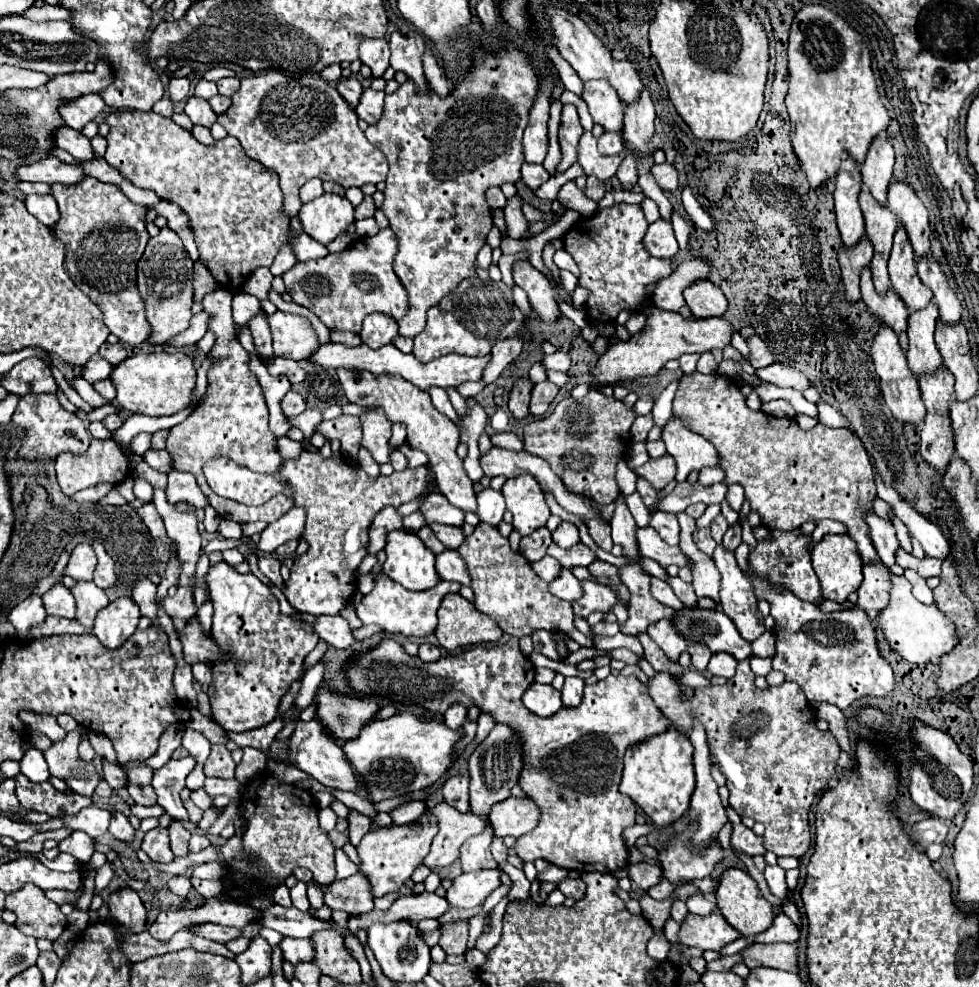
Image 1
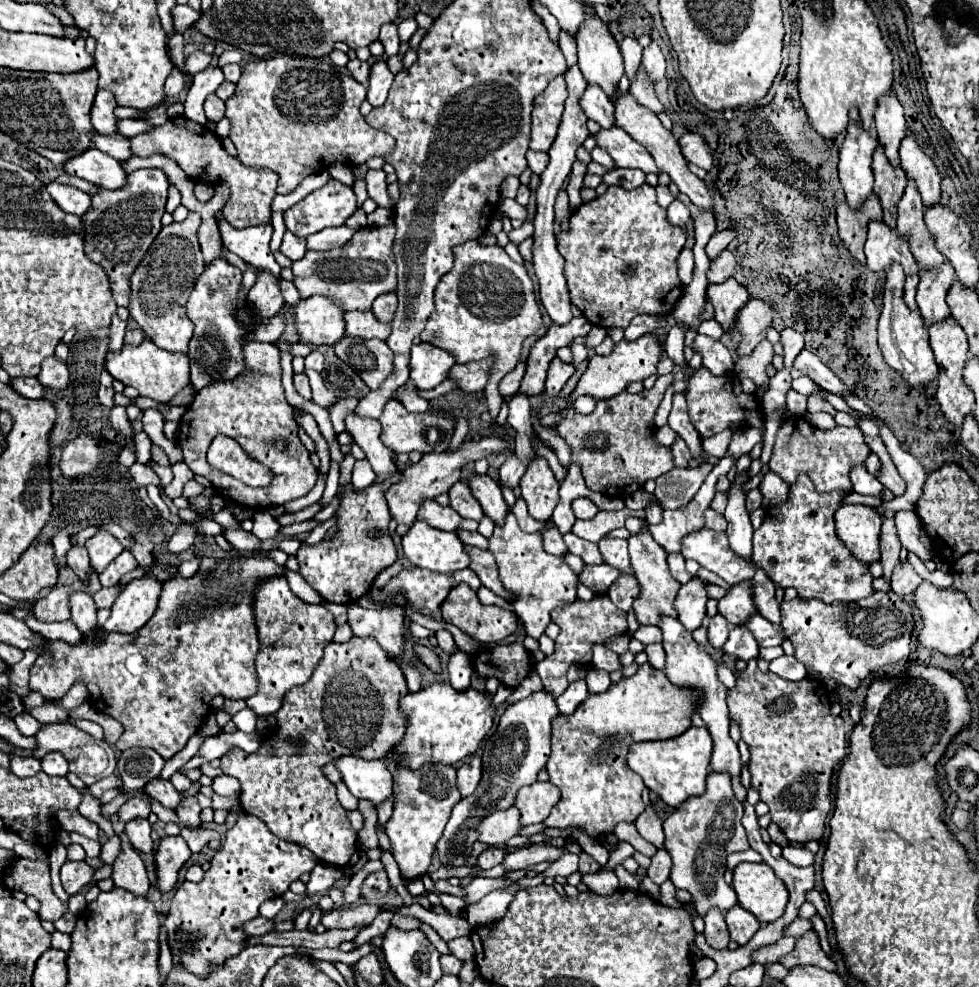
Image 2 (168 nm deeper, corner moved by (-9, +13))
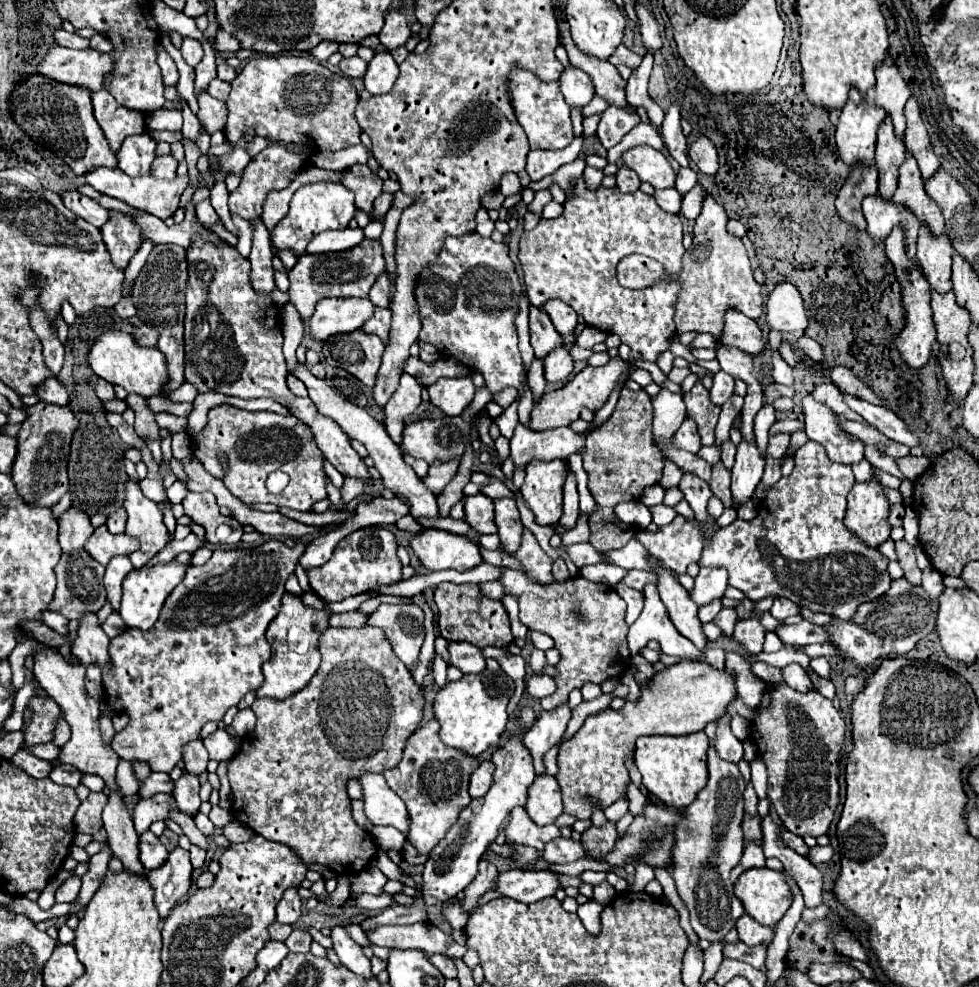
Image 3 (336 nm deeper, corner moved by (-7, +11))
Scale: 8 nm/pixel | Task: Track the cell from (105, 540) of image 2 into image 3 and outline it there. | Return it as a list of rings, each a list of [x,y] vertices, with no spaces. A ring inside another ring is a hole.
[[[99,526],[95,528],[93,536],[85,542],[85,550],[103,566],[107,566],[107,562],[113,556],[119,554],[133,554],[135,550],[139,550],[139,540],[131,538],[127,534],[111,534],[107,530],[107,526]]]

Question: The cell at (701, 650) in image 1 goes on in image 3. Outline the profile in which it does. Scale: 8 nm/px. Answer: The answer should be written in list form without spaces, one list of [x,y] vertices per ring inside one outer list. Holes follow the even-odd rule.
[[[723,608],[723,610],[715,616],[713,622],[725,632],[725,636],[731,636],[731,634],[733,634],[733,628],[735,628],[735,624],[737,624],[737,614],[735,614],[733,608]]]

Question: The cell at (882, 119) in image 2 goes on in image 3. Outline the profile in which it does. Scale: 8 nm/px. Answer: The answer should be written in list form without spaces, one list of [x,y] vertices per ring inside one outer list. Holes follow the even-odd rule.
[[[885,58],[883,62],[879,62],[879,66],[875,68],[875,104],[885,108],[887,114],[891,114],[893,118],[893,126],[895,126],[895,134],[903,134],[905,132],[905,102],[911,96],[909,90],[909,82],[903,78],[899,66],[893,62],[893,58]]]

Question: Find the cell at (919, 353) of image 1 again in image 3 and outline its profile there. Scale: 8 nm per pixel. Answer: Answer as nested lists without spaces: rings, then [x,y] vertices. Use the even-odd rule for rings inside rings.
[[[921,222],[917,240],[917,260],[931,288],[941,294],[951,290],[951,256],[953,248],[947,234],[943,232],[939,238],[931,238],[931,230],[927,230],[927,226],[923,226]]]

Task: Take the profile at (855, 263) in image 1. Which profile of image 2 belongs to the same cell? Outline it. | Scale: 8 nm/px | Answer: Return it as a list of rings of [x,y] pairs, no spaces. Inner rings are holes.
[[[871,194],[859,210],[851,210],[847,206],[847,202],[841,202],[837,206],[837,224],[839,224],[839,236],[843,240],[843,246],[861,264],[865,264],[863,244],[865,244],[867,226],[869,226],[871,220],[877,220],[877,222],[883,220],[881,204],[879,204],[879,200],[877,200],[875,194]]]

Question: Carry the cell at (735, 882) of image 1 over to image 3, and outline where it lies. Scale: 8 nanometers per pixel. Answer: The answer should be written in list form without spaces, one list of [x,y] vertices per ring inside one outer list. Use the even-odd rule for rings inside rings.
[[[751,868],[743,872],[735,882],[735,896],[743,902],[745,912],[763,926],[775,926],[785,916],[793,902],[793,892],[785,880],[785,874],[769,868]]]

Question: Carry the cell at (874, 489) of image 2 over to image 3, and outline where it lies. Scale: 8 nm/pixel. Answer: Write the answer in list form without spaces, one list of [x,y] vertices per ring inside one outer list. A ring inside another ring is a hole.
[[[807,394],[801,402],[805,414],[805,432],[809,440],[825,446],[829,458],[841,464],[855,464],[863,460],[863,442],[851,436],[837,424],[837,414]]]

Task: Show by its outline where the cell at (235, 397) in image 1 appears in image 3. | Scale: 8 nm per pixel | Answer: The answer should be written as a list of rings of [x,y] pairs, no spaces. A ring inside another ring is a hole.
[[[227,404],[217,406],[209,412],[205,430],[193,436],[193,454],[215,478],[223,480],[223,484],[227,486],[227,490],[231,490],[231,494],[235,494],[235,498],[249,506],[269,502],[275,506],[289,506],[299,512],[309,512],[315,502],[327,498],[323,452],[315,446],[311,430],[295,416],[285,418],[275,412],[247,412]],[[219,452],[225,452],[229,456],[227,472],[217,460]],[[273,470],[283,470],[291,478],[281,494],[271,494],[265,486],[265,480]]]

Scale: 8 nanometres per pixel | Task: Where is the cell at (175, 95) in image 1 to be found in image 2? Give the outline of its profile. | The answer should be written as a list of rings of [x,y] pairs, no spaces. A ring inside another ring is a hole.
[[[197,50],[197,52],[193,52],[193,54],[185,60],[185,72],[191,74],[191,76],[195,76],[197,72],[205,70],[205,68],[209,66],[209,62],[211,62],[211,56],[209,56],[209,54],[203,54],[201,50]]]

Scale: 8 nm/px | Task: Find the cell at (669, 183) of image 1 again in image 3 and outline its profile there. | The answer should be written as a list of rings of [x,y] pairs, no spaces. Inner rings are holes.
[[[705,136],[697,138],[697,140],[691,144],[691,148],[689,148],[689,156],[691,156],[693,164],[697,164],[697,168],[699,168],[701,172],[711,174],[711,176],[717,174],[717,168],[719,168],[717,148],[715,148],[715,144],[713,144],[709,138],[705,138]]]

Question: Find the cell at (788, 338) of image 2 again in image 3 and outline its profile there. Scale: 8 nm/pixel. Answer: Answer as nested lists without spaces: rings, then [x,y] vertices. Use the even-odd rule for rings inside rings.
[[[801,336],[801,338],[795,342],[795,346],[797,346],[797,350],[805,352],[805,356],[809,356],[809,358],[813,358],[813,360],[817,360],[817,362],[823,360],[823,350],[821,350],[821,346],[819,346],[813,338]]]

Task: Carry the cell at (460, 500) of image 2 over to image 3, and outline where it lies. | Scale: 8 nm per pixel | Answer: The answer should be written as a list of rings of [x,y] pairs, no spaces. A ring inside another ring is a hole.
[[[475,494],[465,498],[465,522],[477,530],[479,534],[495,534],[495,512],[493,512],[493,500]]]

